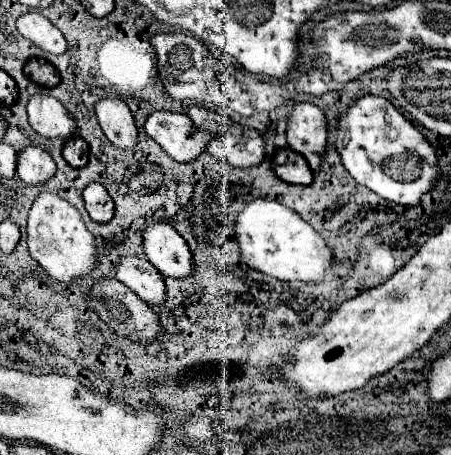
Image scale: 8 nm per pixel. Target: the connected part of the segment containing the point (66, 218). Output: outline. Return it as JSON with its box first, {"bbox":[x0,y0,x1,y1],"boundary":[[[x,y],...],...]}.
{"bbox":[28,193,98,283],"boundary":[[[40,193],[40,197],[34,201],[30,209],[28,247],[30,247],[30,253],[34,253],[34,259],[42,265],[42,269],[50,277],[62,283],[70,283],[70,281],[86,277],[88,273],[94,271],[98,263],[94,235],[86,229],[78,209],[66,199],[52,193]]]}

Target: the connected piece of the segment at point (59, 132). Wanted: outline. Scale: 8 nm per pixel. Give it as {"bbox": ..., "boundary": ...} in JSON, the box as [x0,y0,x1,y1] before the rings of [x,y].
{"bbox":[28,95,78,139],"boundary":[[[50,95],[30,97],[28,121],[32,129],[46,139],[54,139],[54,137],[66,139],[78,131],[76,119],[72,117],[72,113],[58,99]]]}

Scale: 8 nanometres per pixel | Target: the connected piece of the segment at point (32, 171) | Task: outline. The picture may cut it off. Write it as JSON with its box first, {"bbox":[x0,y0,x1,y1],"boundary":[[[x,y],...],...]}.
{"bbox":[18,147,56,185],"boundary":[[[26,147],[18,155],[18,175],[28,185],[40,185],[52,179],[56,173],[56,163],[48,151],[40,147]]]}

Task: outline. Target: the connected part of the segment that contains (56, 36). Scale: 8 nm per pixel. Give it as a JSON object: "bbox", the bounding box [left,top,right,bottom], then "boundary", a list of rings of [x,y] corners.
{"bbox":[16,11,66,55],"boundary":[[[36,11],[20,15],[16,21],[16,27],[22,37],[30,39],[36,47],[40,47],[52,55],[62,55],[66,51],[66,39],[60,33],[60,29]]]}

